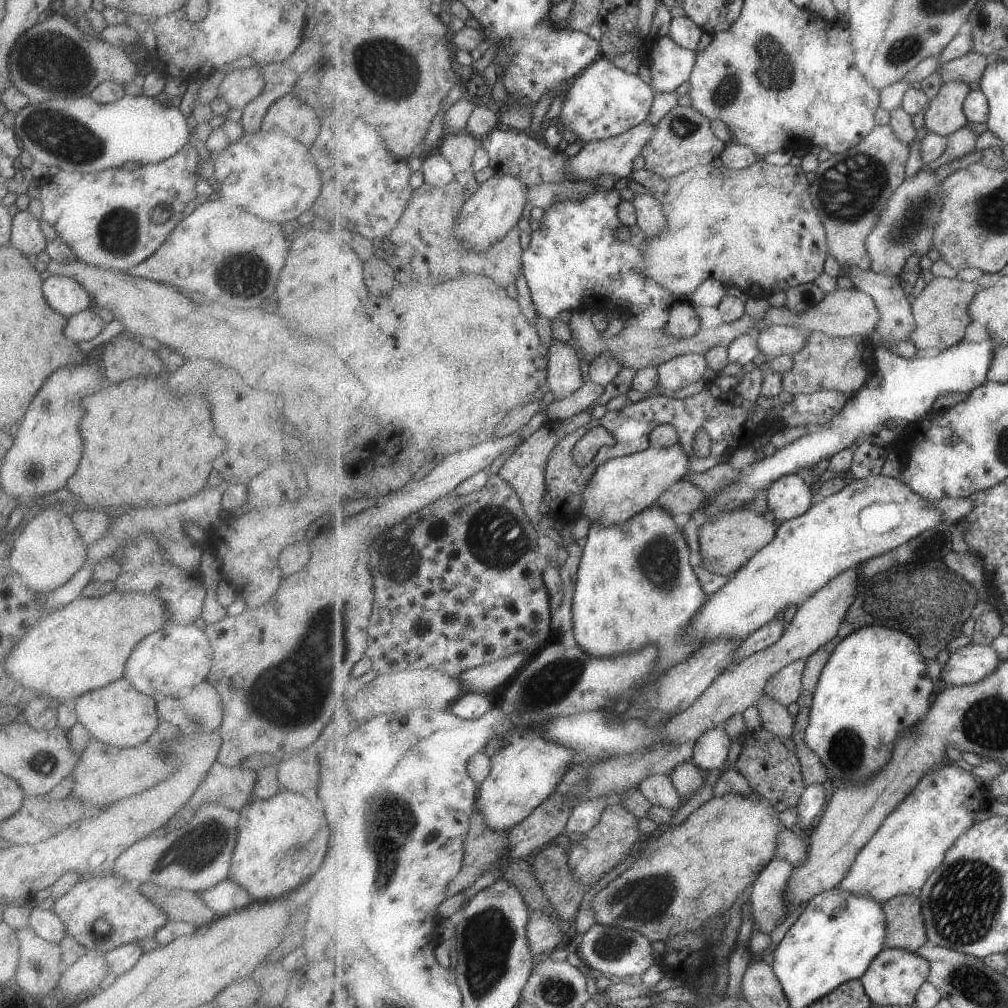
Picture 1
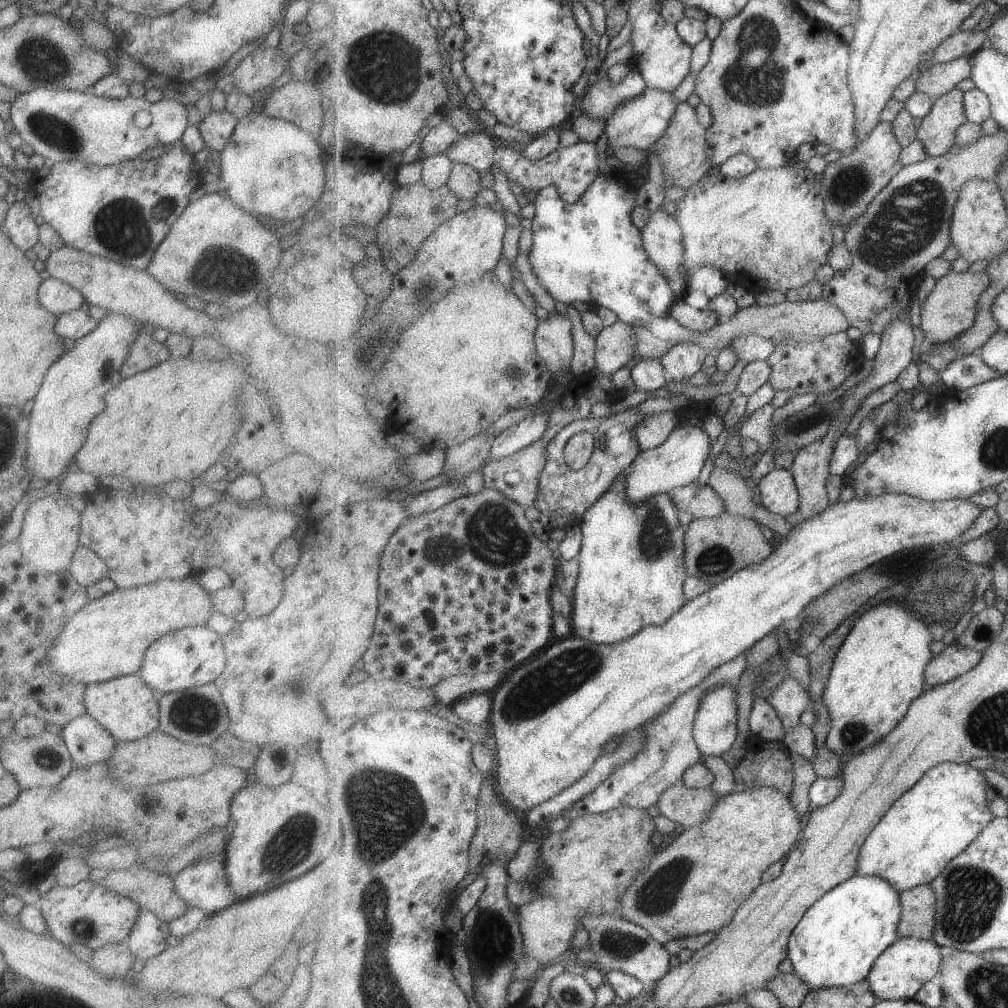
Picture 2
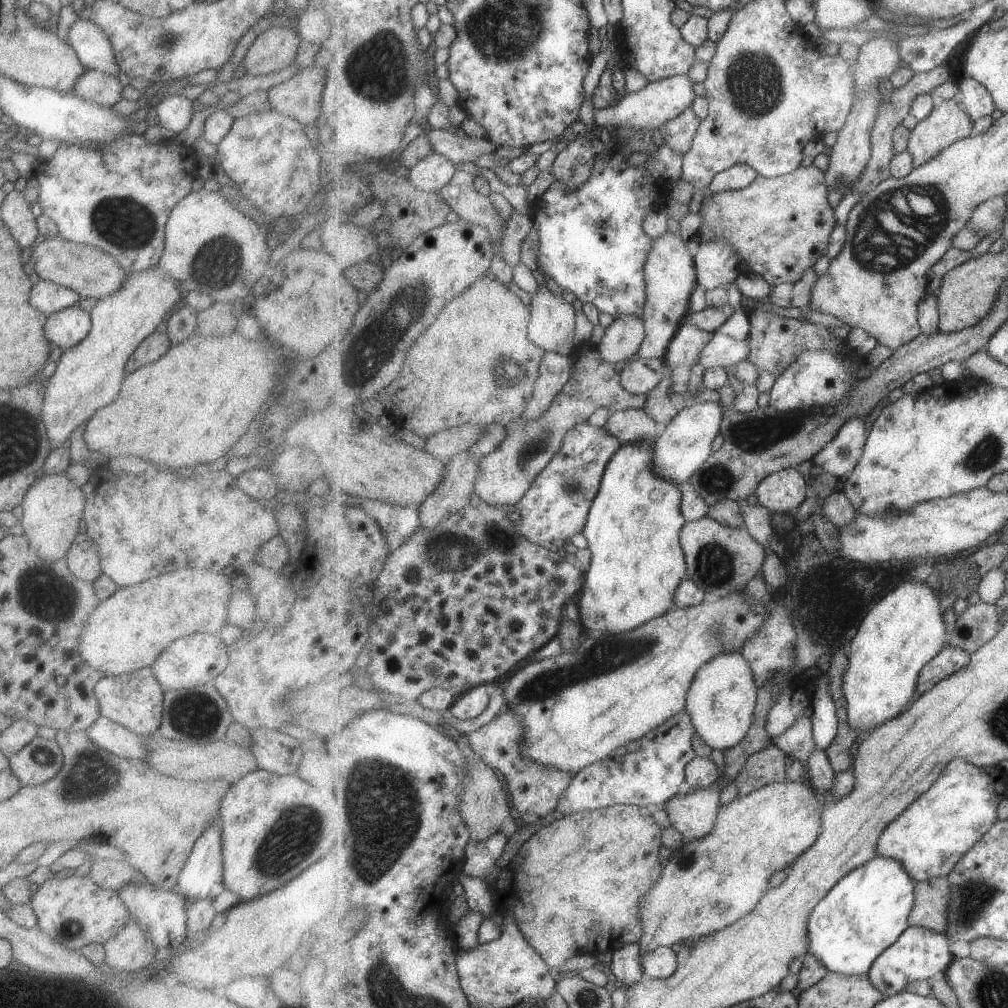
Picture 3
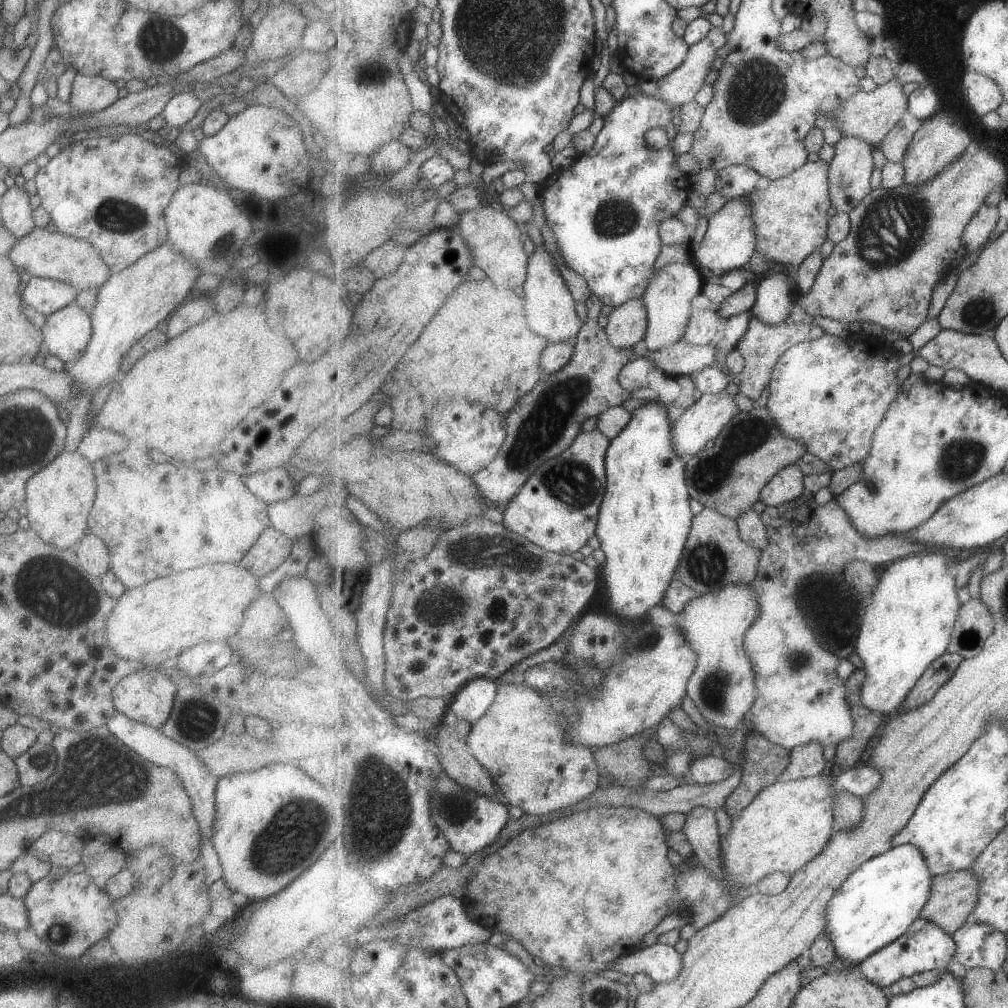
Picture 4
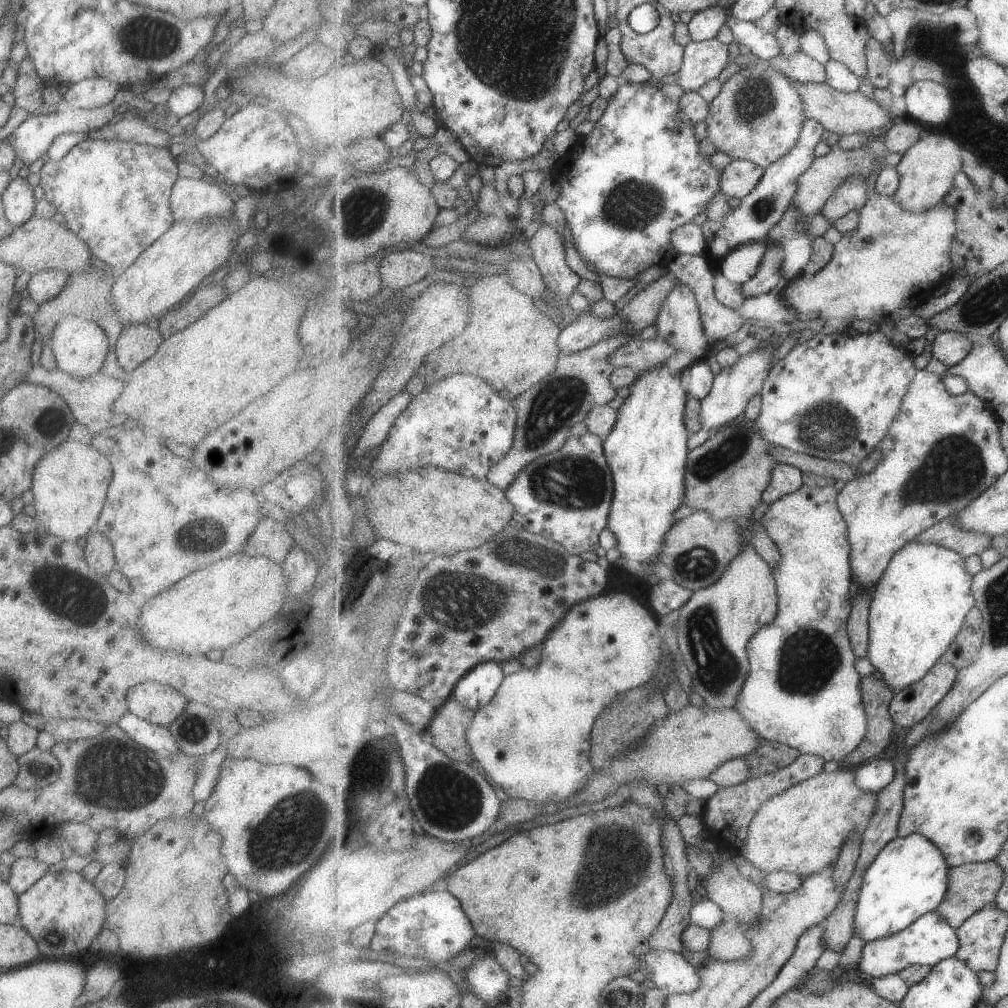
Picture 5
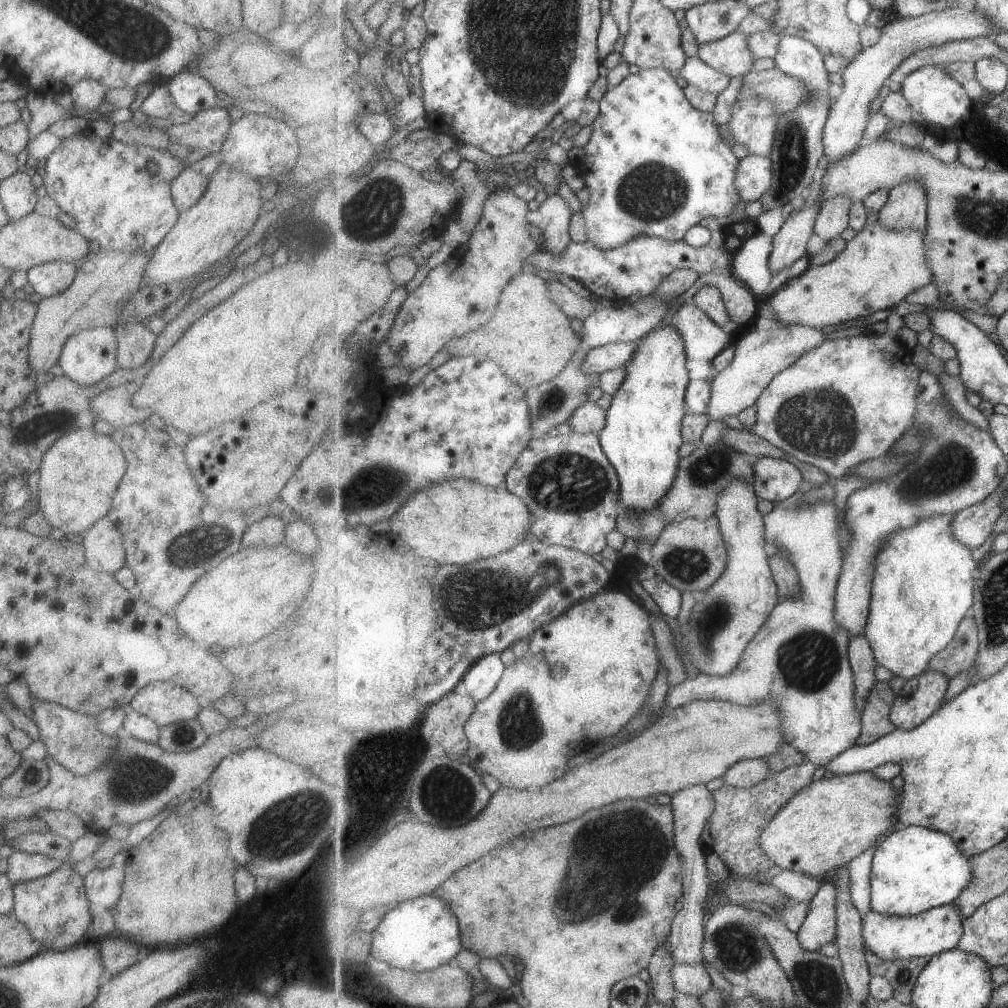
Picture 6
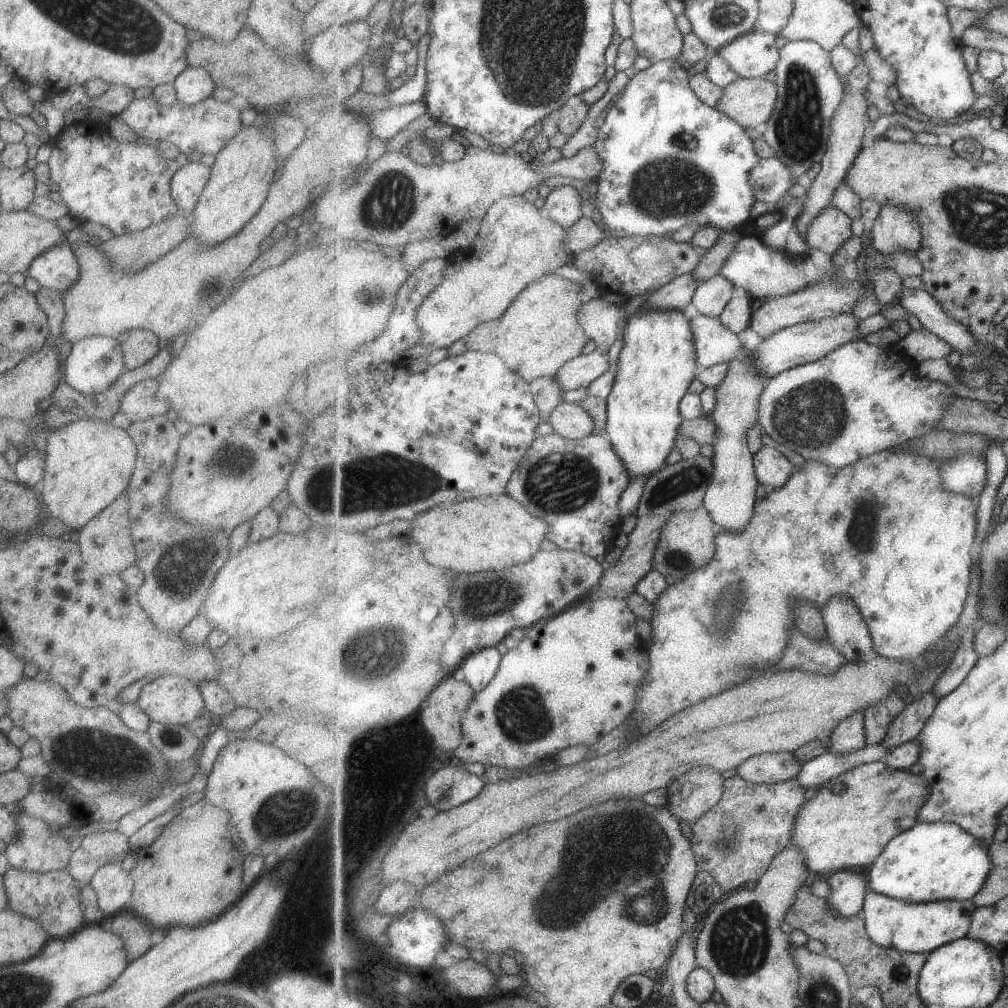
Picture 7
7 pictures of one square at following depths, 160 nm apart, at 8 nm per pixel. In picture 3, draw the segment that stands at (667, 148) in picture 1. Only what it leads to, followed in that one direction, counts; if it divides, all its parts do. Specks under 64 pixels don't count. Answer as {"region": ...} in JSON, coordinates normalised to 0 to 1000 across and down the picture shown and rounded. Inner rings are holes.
{"region":[[[684,105],[673,117],[658,123],[655,132],[660,139],[660,143],[679,156],[686,151],[689,133],[693,131],[695,123],[695,117],[689,113],[687,105]]]}

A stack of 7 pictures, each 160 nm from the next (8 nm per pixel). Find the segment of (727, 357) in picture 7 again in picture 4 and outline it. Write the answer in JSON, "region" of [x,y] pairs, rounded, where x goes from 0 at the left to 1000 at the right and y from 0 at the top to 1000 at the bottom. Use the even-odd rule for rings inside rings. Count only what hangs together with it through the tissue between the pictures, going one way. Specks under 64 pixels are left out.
{"region":[[[684,259],[667,260],[650,268],[638,295],[643,317],[642,332],[639,338],[644,348],[652,349],[678,336],[687,314],[686,300],[689,294],[696,291],[698,282],[699,278],[694,267],[689,266]]]}

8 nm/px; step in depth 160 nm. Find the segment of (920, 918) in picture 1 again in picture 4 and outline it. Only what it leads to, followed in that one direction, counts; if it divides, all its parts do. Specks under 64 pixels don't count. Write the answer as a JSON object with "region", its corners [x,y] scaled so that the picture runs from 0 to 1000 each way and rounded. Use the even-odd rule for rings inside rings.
{"region":[[[963,862],[928,869],[925,878],[925,891],[917,900],[913,911],[929,916],[945,929],[949,923],[960,916],[961,911],[969,902],[973,879],[974,874]]]}

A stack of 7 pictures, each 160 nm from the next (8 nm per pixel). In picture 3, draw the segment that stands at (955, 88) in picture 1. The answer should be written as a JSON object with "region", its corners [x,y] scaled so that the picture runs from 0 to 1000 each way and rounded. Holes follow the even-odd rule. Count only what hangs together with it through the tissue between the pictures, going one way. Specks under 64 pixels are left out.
{"region":[[[951,96],[931,100],[926,112],[905,129],[901,149],[908,157],[908,166],[920,163],[947,141],[963,136],[965,125],[966,119]]]}

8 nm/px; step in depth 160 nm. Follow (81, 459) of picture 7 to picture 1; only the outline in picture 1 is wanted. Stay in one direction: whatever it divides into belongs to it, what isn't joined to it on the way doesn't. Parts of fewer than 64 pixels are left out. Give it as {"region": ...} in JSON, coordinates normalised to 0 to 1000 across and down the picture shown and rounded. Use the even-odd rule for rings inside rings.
{"region":[[[47,503],[29,515],[8,549],[7,561],[32,585],[47,589],[63,580],[80,563],[85,555],[85,543],[69,515],[68,508]]]}

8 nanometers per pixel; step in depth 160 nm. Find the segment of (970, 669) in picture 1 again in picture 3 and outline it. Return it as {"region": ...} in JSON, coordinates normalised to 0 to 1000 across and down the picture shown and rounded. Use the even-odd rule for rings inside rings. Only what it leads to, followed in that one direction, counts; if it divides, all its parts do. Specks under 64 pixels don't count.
{"region":[[[939,637],[937,645],[926,653],[922,660],[917,662],[914,667],[911,679],[911,687],[914,688],[926,685],[933,676],[948,669],[957,661],[961,661],[964,655],[964,650],[952,642],[947,642]]]}

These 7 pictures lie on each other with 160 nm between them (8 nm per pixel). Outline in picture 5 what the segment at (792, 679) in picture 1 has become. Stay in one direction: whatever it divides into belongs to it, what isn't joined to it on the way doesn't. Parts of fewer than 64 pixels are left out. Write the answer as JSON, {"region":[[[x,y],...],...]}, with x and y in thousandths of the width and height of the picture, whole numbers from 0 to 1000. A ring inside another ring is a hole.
{"region":[[[795,748],[787,758],[777,762],[775,765],[764,767],[751,773],[743,773],[730,780],[713,782],[703,792],[701,806],[696,810],[696,816],[703,827],[703,833],[708,832],[718,844],[724,844],[728,848],[736,847],[734,839],[737,838],[738,832],[741,830],[741,823],[745,815],[747,815],[747,812],[750,812],[755,800],[767,790],[783,784],[785,780],[790,780],[793,776],[798,776],[816,767],[818,756],[818,752],[814,750]]]}

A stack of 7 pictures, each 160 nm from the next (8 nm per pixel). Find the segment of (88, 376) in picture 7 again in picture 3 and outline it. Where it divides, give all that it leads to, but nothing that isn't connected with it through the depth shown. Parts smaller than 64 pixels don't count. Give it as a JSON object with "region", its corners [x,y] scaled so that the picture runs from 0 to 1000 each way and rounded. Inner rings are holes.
{"region":[[[75,302],[49,312],[43,323],[43,333],[51,344],[66,347],[84,335],[89,325],[89,314]]]}

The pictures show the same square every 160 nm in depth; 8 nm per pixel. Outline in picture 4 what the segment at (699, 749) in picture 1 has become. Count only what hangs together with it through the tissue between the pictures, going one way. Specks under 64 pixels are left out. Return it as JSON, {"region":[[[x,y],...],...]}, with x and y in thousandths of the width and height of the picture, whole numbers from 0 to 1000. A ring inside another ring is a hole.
{"region":[[[727,579],[709,589],[693,590],[682,599],[678,608],[673,610],[682,637],[693,649],[689,668],[683,678],[682,689],[688,694],[699,715],[711,725],[727,727],[737,721],[742,704],[745,704],[745,700],[751,694],[751,683],[747,677],[749,675],[747,665],[750,663],[747,662],[746,654],[739,643],[739,629],[742,629],[743,623],[751,613],[753,613],[753,595],[745,580],[741,579]]]}

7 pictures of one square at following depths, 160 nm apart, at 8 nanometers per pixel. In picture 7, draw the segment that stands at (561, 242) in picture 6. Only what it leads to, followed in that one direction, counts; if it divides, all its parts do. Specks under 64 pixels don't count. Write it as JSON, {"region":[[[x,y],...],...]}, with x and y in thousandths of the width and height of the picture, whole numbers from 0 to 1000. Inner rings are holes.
{"region":[[[557,185],[547,188],[539,207],[547,219],[563,227],[578,214],[576,204],[578,196],[574,188],[568,185]]]}

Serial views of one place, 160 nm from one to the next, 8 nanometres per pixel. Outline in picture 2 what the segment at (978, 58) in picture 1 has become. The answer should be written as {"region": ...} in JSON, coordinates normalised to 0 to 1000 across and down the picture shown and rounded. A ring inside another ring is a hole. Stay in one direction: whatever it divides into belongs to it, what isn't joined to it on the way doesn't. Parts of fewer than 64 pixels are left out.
{"region":[[[957,55],[940,63],[930,63],[909,74],[909,89],[928,98],[947,88],[947,85],[963,77],[965,57]]]}

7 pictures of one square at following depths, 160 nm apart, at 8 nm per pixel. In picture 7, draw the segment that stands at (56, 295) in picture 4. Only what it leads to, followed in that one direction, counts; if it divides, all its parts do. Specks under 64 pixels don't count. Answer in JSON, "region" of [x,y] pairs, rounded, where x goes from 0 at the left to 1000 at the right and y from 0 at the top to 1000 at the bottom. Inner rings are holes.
{"region":[[[66,238],[39,252],[31,260],[28,270],[39,285],[60,291],[70,286],[78,276],[78,264]]]}

